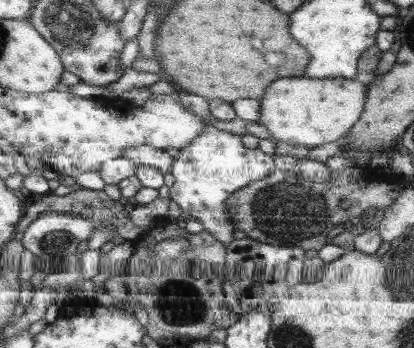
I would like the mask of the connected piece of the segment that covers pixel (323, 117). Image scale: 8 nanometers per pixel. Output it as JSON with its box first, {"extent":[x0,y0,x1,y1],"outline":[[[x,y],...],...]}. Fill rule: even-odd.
{"extent":[257,78,366,149],"outline":[[[278,78],[266,86],[260,102],[257,124],[264,127],[274,142],[307,149],[334,142],[348,133],[361,117],[366,100],[365,78]]]}

